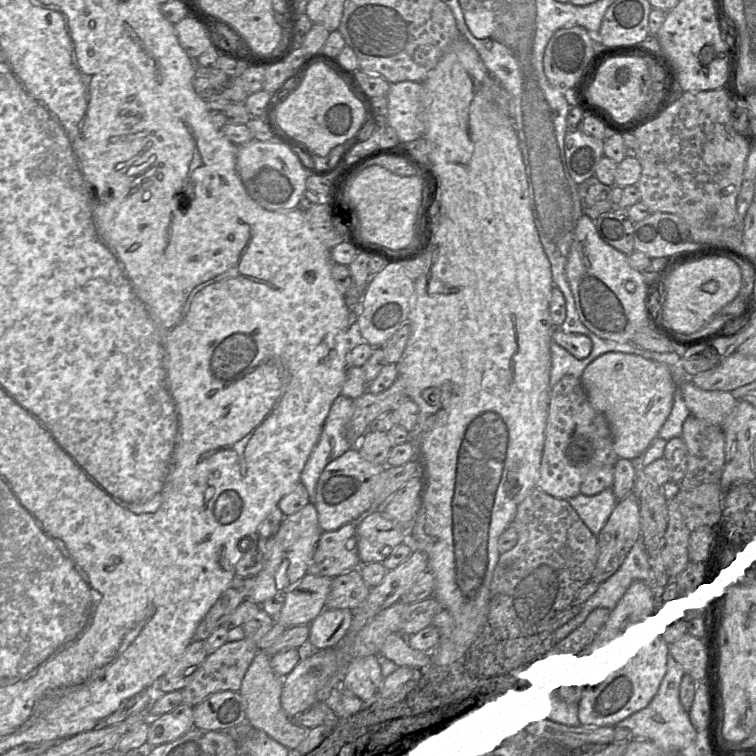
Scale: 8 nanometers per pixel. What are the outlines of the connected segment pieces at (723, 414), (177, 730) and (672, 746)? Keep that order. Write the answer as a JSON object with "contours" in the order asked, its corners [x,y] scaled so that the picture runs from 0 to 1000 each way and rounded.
{"contours":[[[[914,501],[902,507],[897,515],[913,549],[944,562],[955,562],[976,532],[967,519],[929,516]]],[[[238,931],[229,940],[194,954],[198,959],[194,987],[205,988],[228,981],[257,963],[255,937]]],[[[884,862],[878,896],[860,930],[815,959],[829,963],[837,975],[858,976],[877,992],[898,992],[918,984],[923,967],[915,959],[910,940],[902,934],[898,925],[898,907],[905,892],[903,882]]]]}

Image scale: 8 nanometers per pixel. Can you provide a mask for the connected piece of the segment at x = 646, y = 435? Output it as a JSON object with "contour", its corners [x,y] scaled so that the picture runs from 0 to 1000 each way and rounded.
{"contour":[[[804,466],[779,481],[767,503],[782,537],[794,545],[806,561],[817,607],[839,610],[848,603],[870,578],[889,542],[894,509],[884,484],[845,470]]]}

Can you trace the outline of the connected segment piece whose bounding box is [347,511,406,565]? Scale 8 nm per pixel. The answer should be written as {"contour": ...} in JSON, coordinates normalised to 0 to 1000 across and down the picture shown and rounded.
{"contour":[[[505,676],[483,680],[475,689],[459,693],[471,694],[472,725],[478,747],[505,745],[516,735],[522,724],[536,718],[537,714],[529,696],[515,687]]]}

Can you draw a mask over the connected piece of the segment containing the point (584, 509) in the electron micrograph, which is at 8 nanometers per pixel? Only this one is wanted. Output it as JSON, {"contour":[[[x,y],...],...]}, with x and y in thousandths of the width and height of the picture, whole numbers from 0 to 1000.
{"contour":[[[810,644],[788,657],[775,657],[766,653],[750,663],[792,717],[817,675]]]}

